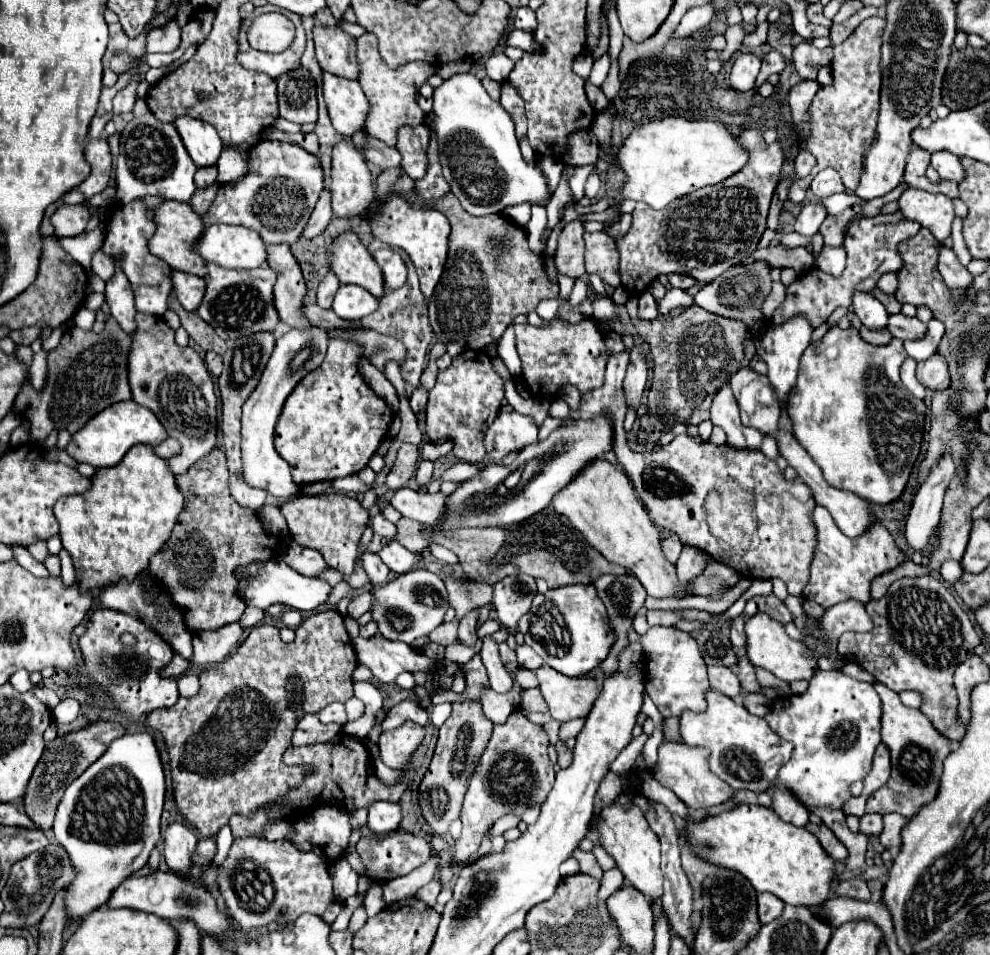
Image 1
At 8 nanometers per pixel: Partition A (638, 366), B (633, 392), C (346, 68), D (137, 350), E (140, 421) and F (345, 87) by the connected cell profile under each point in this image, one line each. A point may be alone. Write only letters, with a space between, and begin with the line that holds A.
A B
C
D
E
F

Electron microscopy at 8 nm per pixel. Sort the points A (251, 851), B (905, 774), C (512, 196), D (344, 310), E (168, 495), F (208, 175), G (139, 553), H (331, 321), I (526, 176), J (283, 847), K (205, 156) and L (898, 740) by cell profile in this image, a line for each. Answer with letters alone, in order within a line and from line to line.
A J
B L
C I
D
E G
F
H
K

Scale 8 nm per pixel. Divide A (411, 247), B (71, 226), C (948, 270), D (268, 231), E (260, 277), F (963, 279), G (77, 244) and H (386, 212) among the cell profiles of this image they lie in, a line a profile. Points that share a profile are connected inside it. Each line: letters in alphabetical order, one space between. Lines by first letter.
A H
B
C F
D
E
G

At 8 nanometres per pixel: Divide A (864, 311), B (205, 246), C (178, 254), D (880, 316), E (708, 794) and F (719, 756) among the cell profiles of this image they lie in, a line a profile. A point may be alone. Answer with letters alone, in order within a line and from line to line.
A D
B
C
E
F

